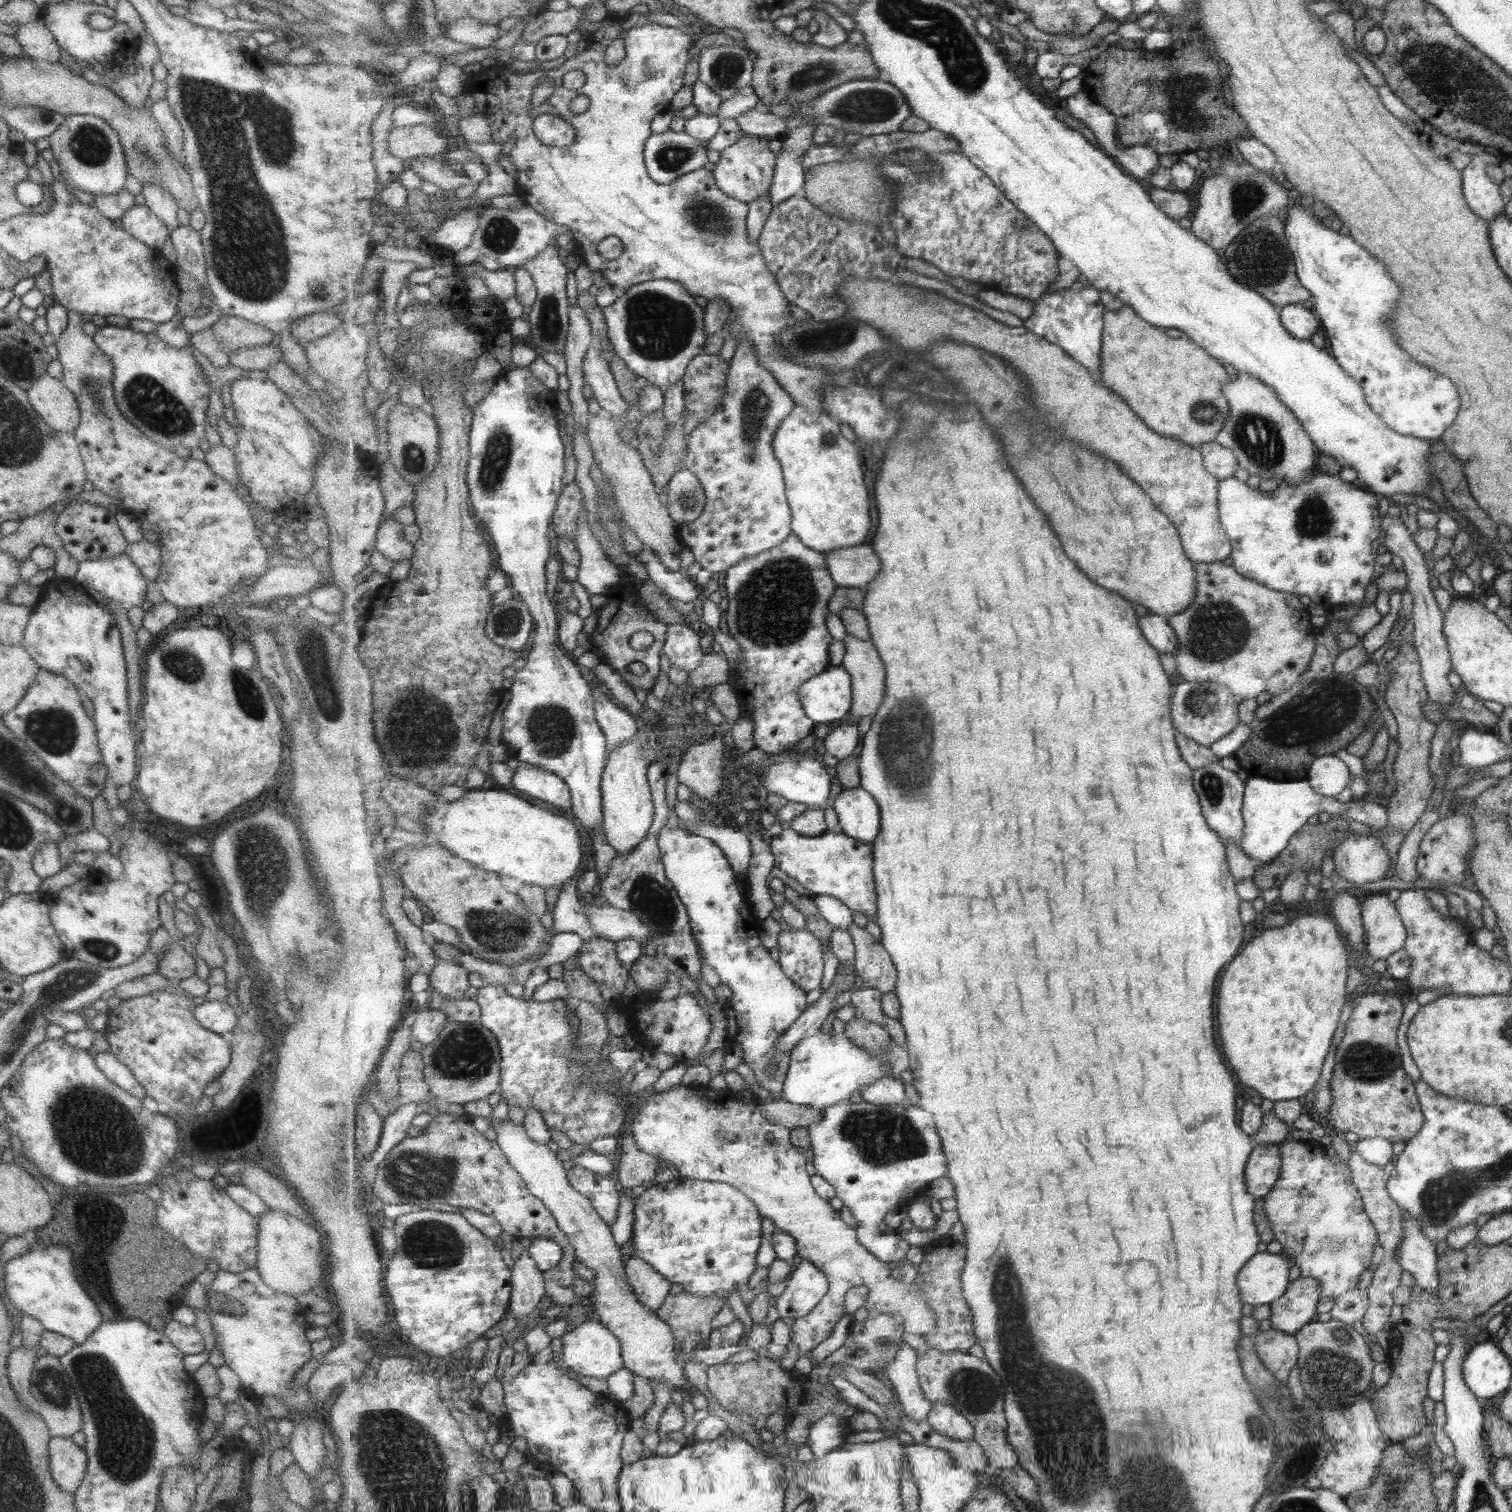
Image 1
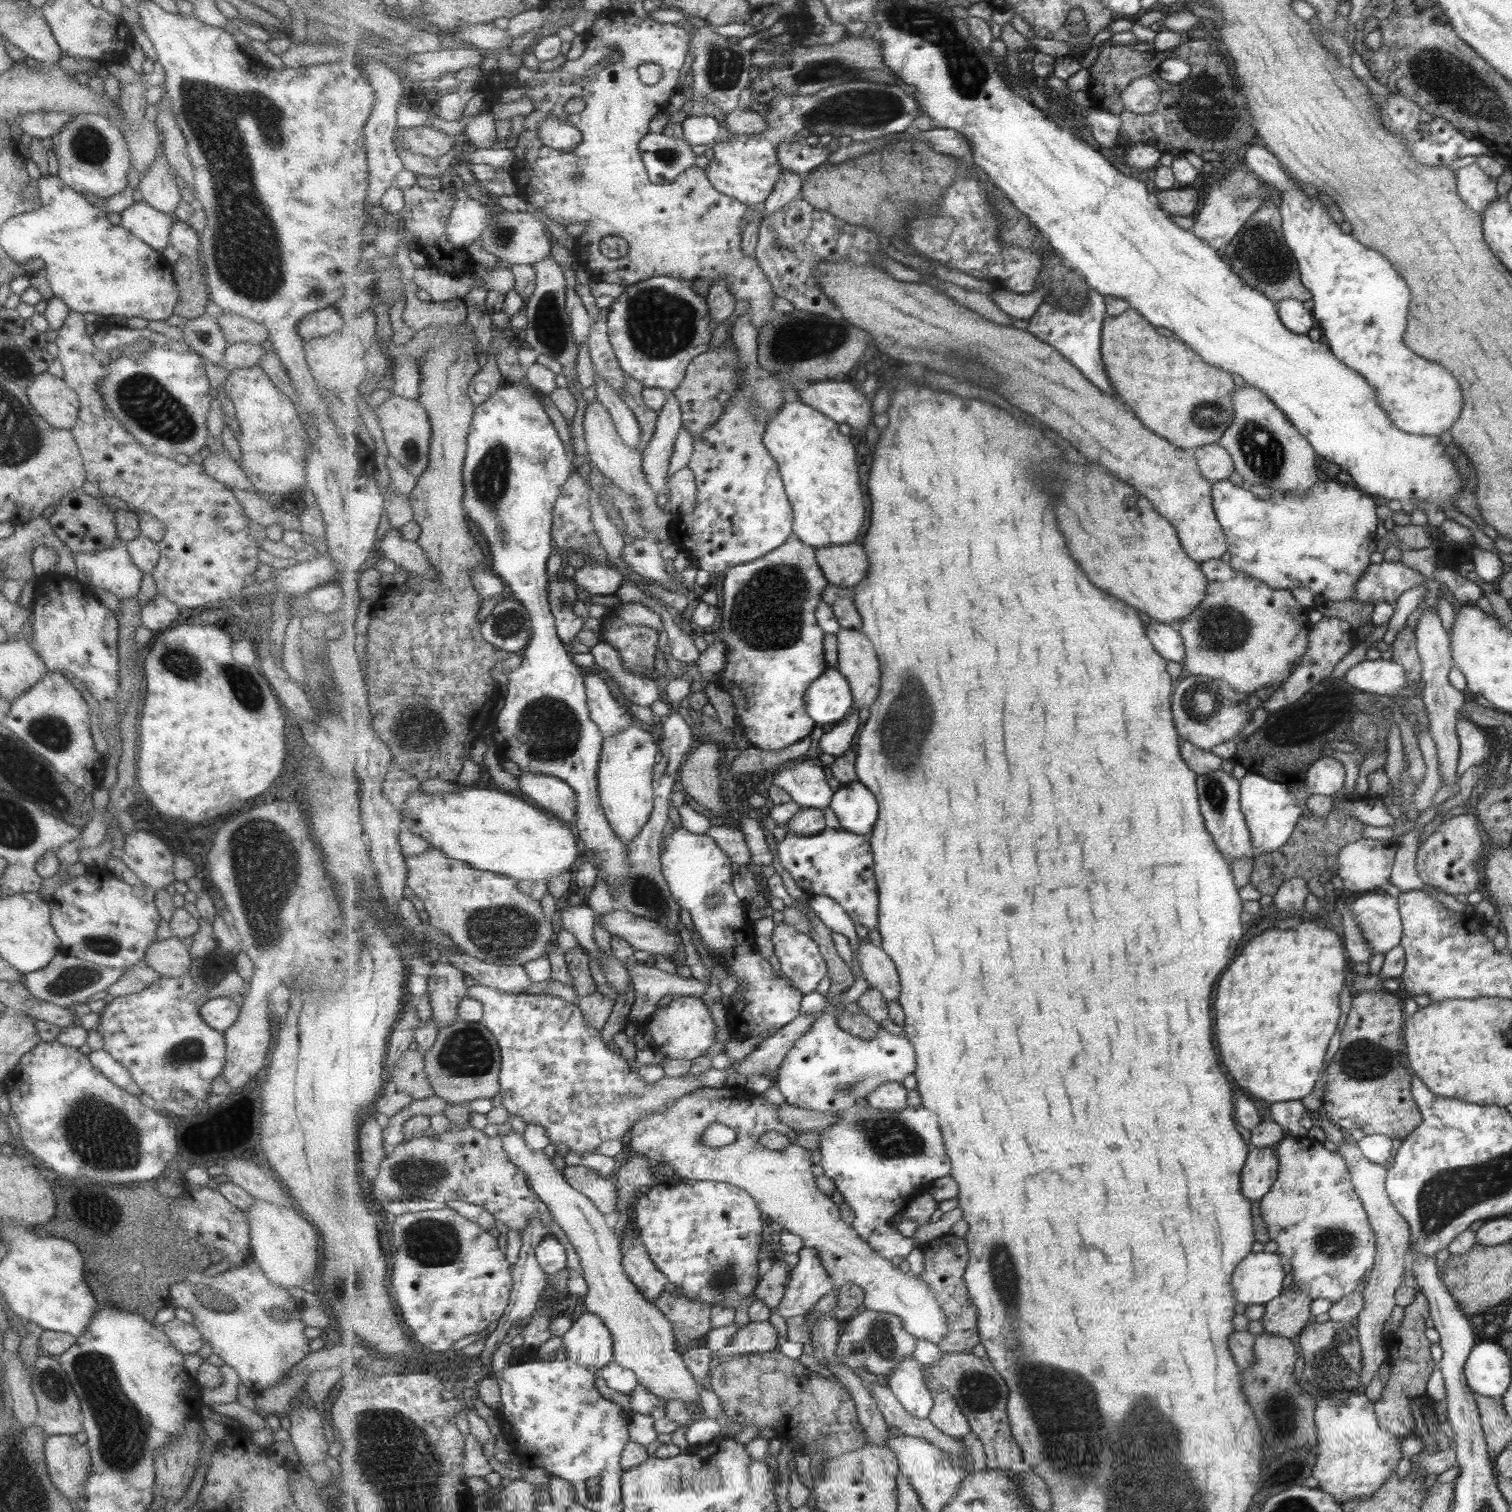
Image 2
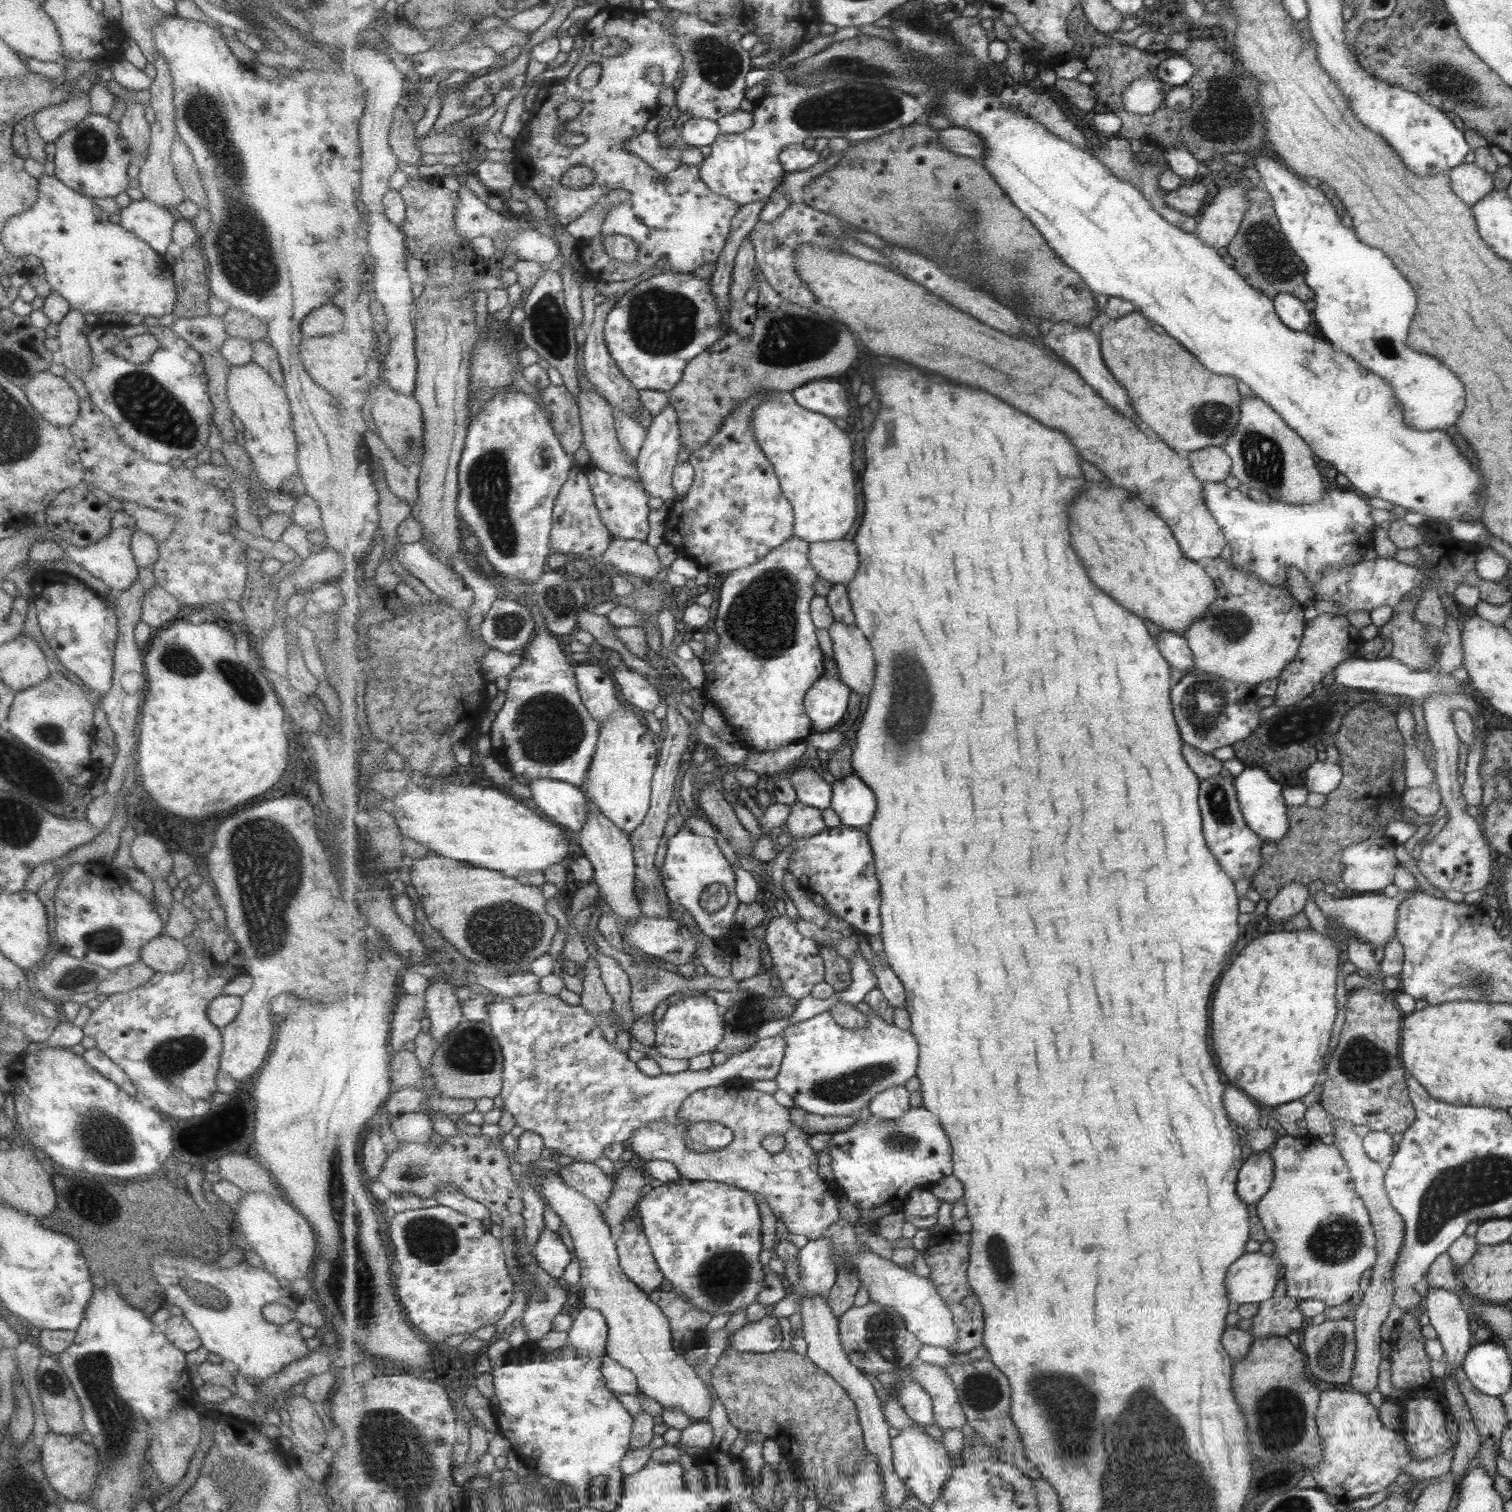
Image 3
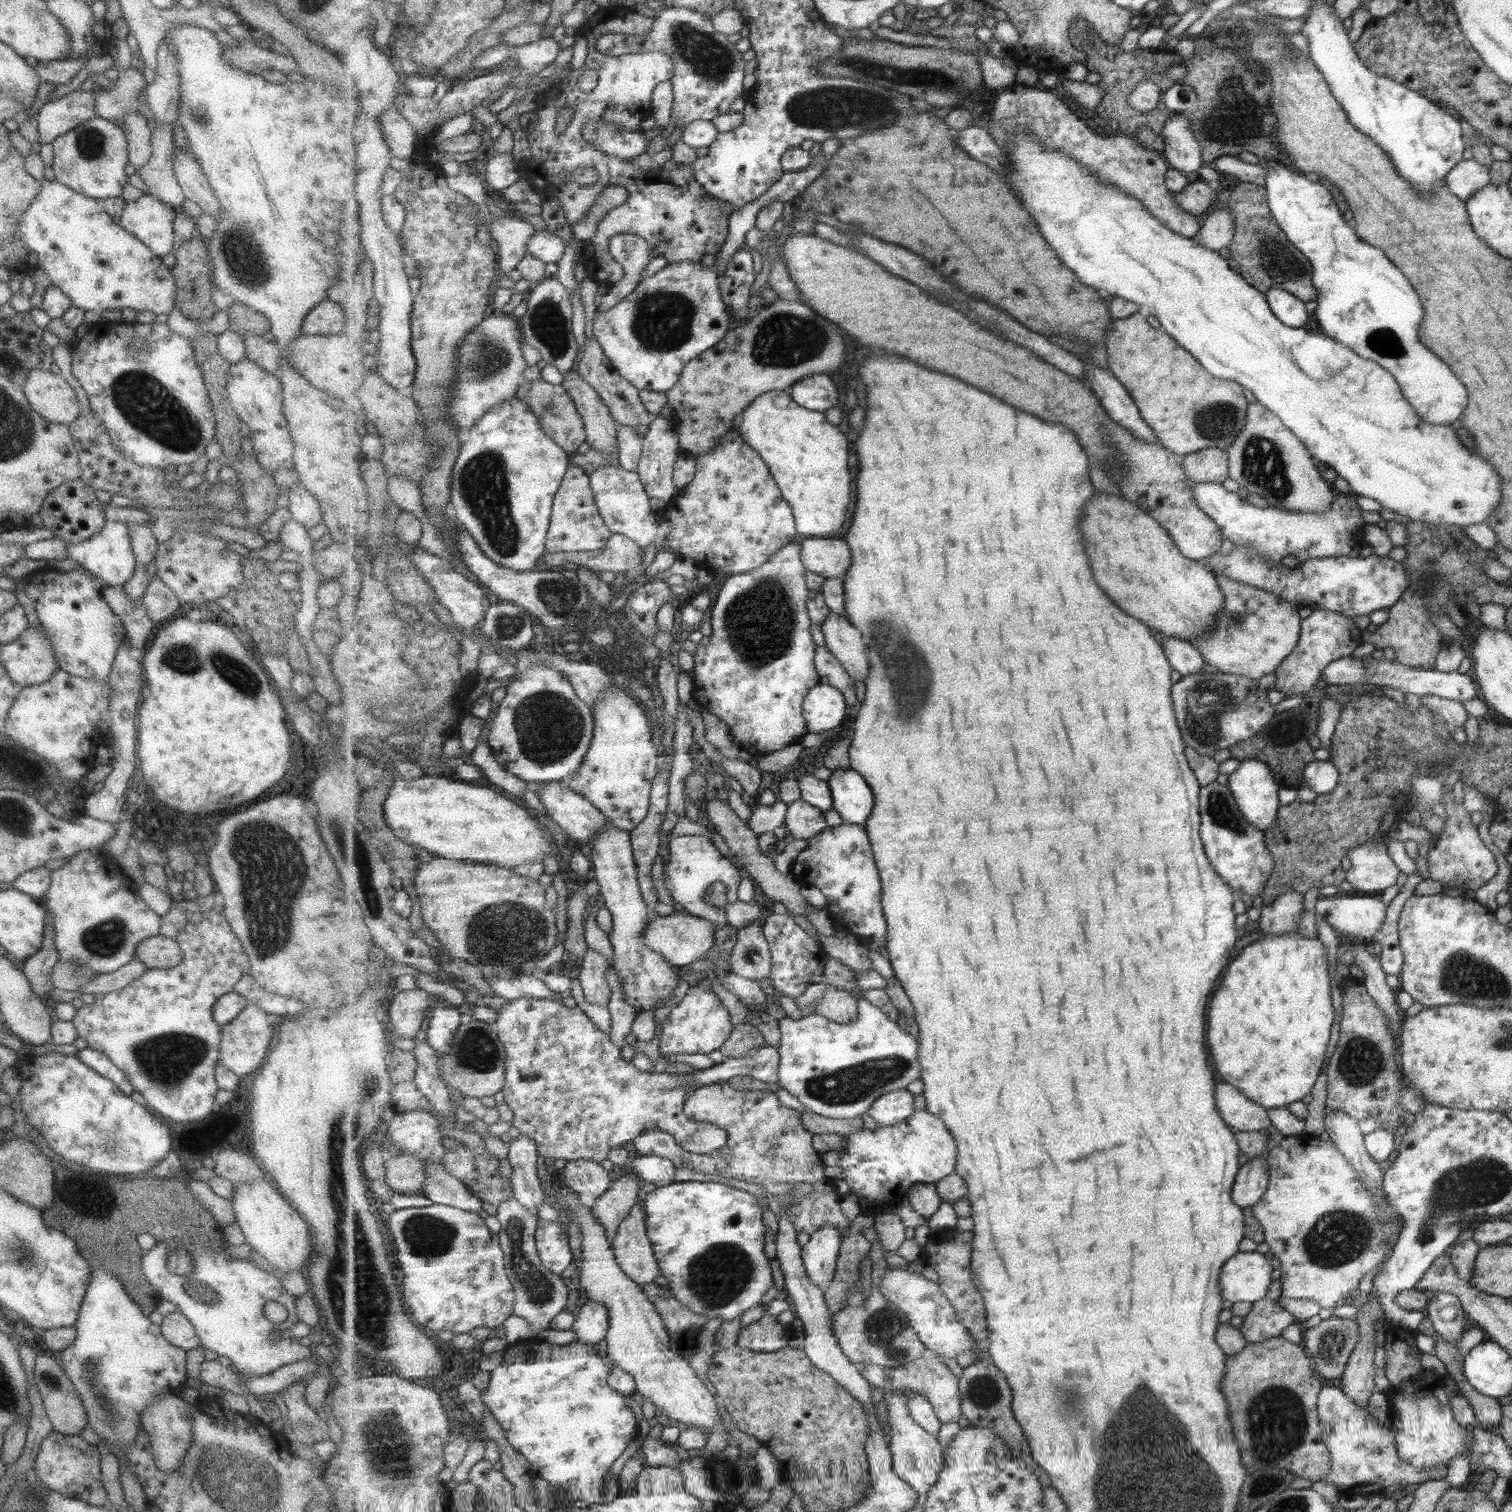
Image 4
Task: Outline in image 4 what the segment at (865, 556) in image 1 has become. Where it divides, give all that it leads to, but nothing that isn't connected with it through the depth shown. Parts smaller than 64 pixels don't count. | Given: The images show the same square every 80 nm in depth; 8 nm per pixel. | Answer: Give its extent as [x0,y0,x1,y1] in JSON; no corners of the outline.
[801,537,853,578]

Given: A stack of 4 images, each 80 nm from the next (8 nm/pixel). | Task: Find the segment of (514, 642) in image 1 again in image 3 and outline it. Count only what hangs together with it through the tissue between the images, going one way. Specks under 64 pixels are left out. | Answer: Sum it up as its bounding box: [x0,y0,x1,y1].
[480,600,537,652]

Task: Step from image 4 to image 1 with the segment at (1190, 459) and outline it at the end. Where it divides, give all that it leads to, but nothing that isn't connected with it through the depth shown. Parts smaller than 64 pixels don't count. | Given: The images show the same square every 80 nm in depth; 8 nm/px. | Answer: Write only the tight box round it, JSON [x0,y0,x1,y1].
[1199,440,1240,481]

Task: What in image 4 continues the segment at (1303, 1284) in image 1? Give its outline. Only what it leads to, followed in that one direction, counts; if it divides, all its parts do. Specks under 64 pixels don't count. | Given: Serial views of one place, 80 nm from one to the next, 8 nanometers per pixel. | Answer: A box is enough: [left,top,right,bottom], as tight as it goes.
[1237,1296,1296,1343]

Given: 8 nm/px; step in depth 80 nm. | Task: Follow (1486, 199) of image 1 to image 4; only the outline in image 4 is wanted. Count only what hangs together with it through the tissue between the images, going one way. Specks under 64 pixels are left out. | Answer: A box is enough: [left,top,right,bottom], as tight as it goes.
[1444,159,1490,201]

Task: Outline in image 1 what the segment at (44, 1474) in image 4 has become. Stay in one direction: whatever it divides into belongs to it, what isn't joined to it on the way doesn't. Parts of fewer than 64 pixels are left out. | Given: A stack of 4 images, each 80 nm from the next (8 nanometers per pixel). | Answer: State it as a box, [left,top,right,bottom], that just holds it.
[48,1437,87,1494]

